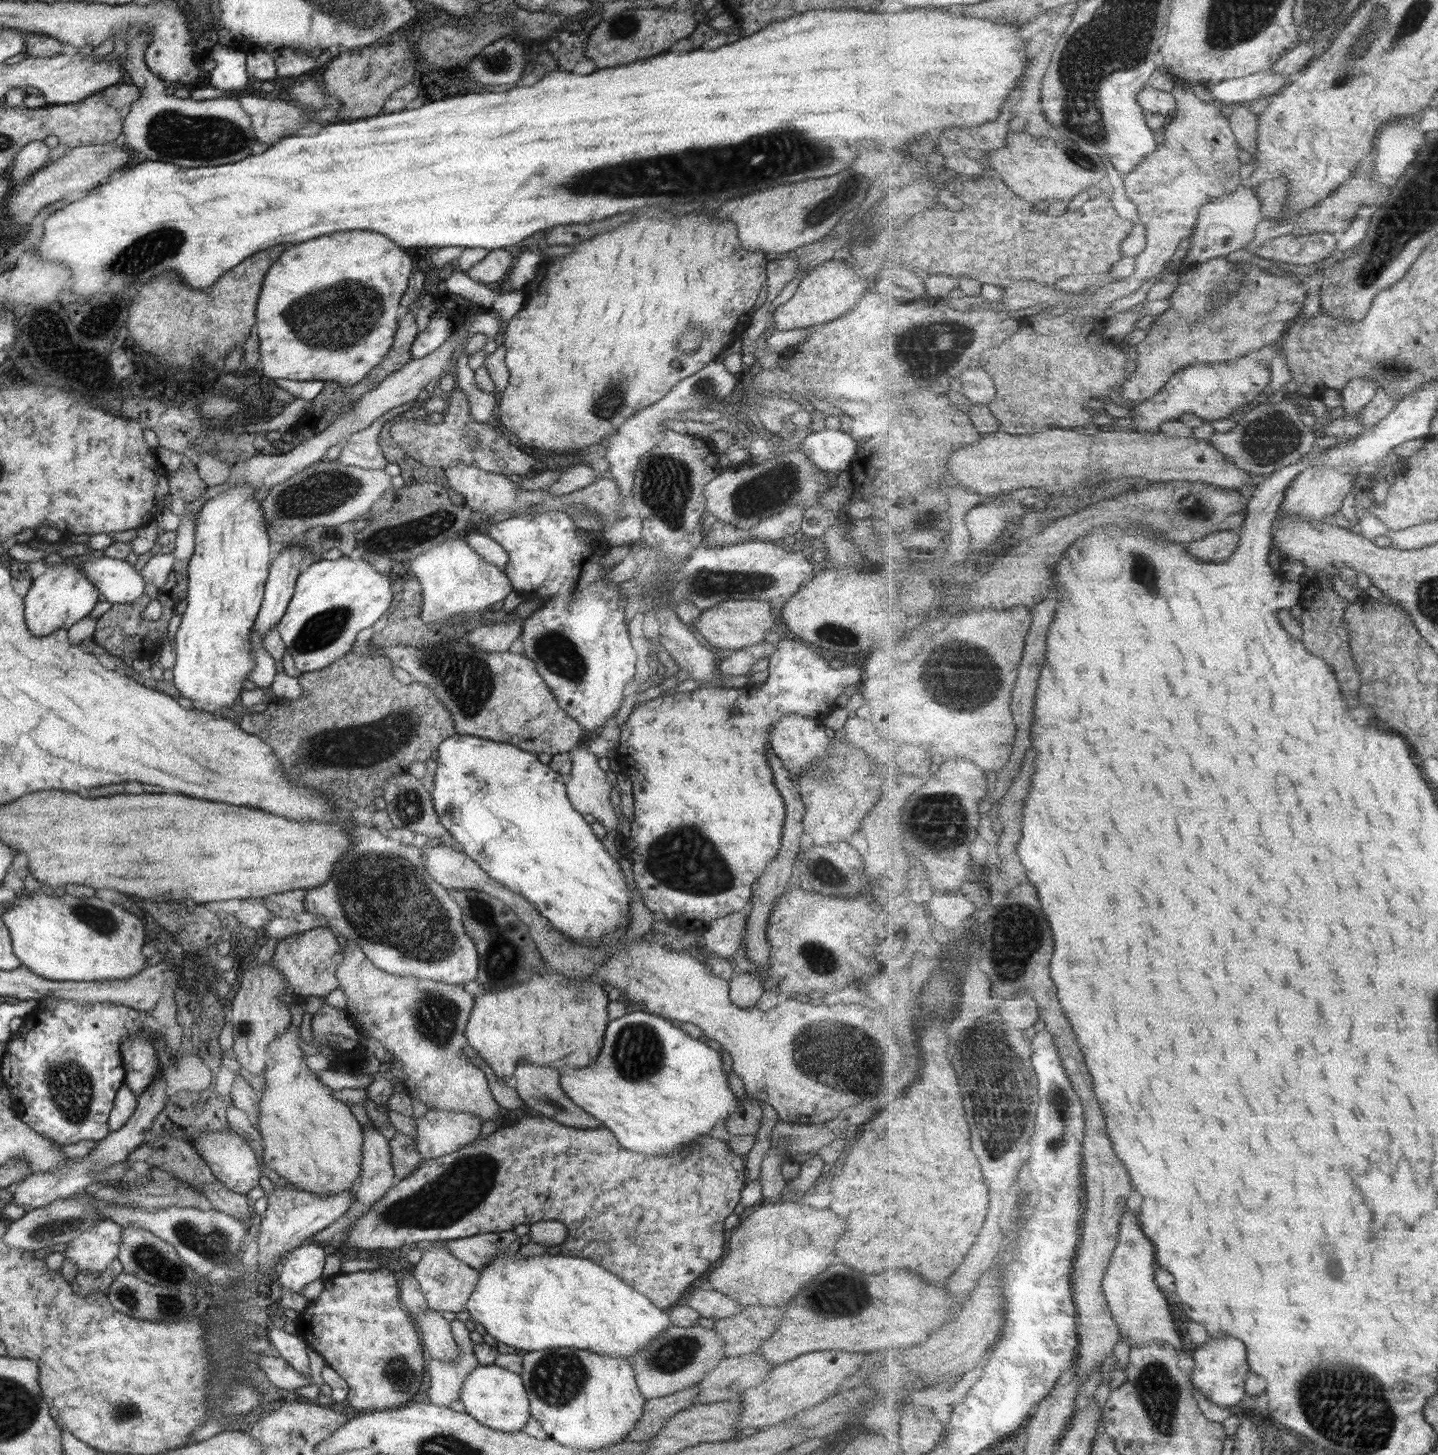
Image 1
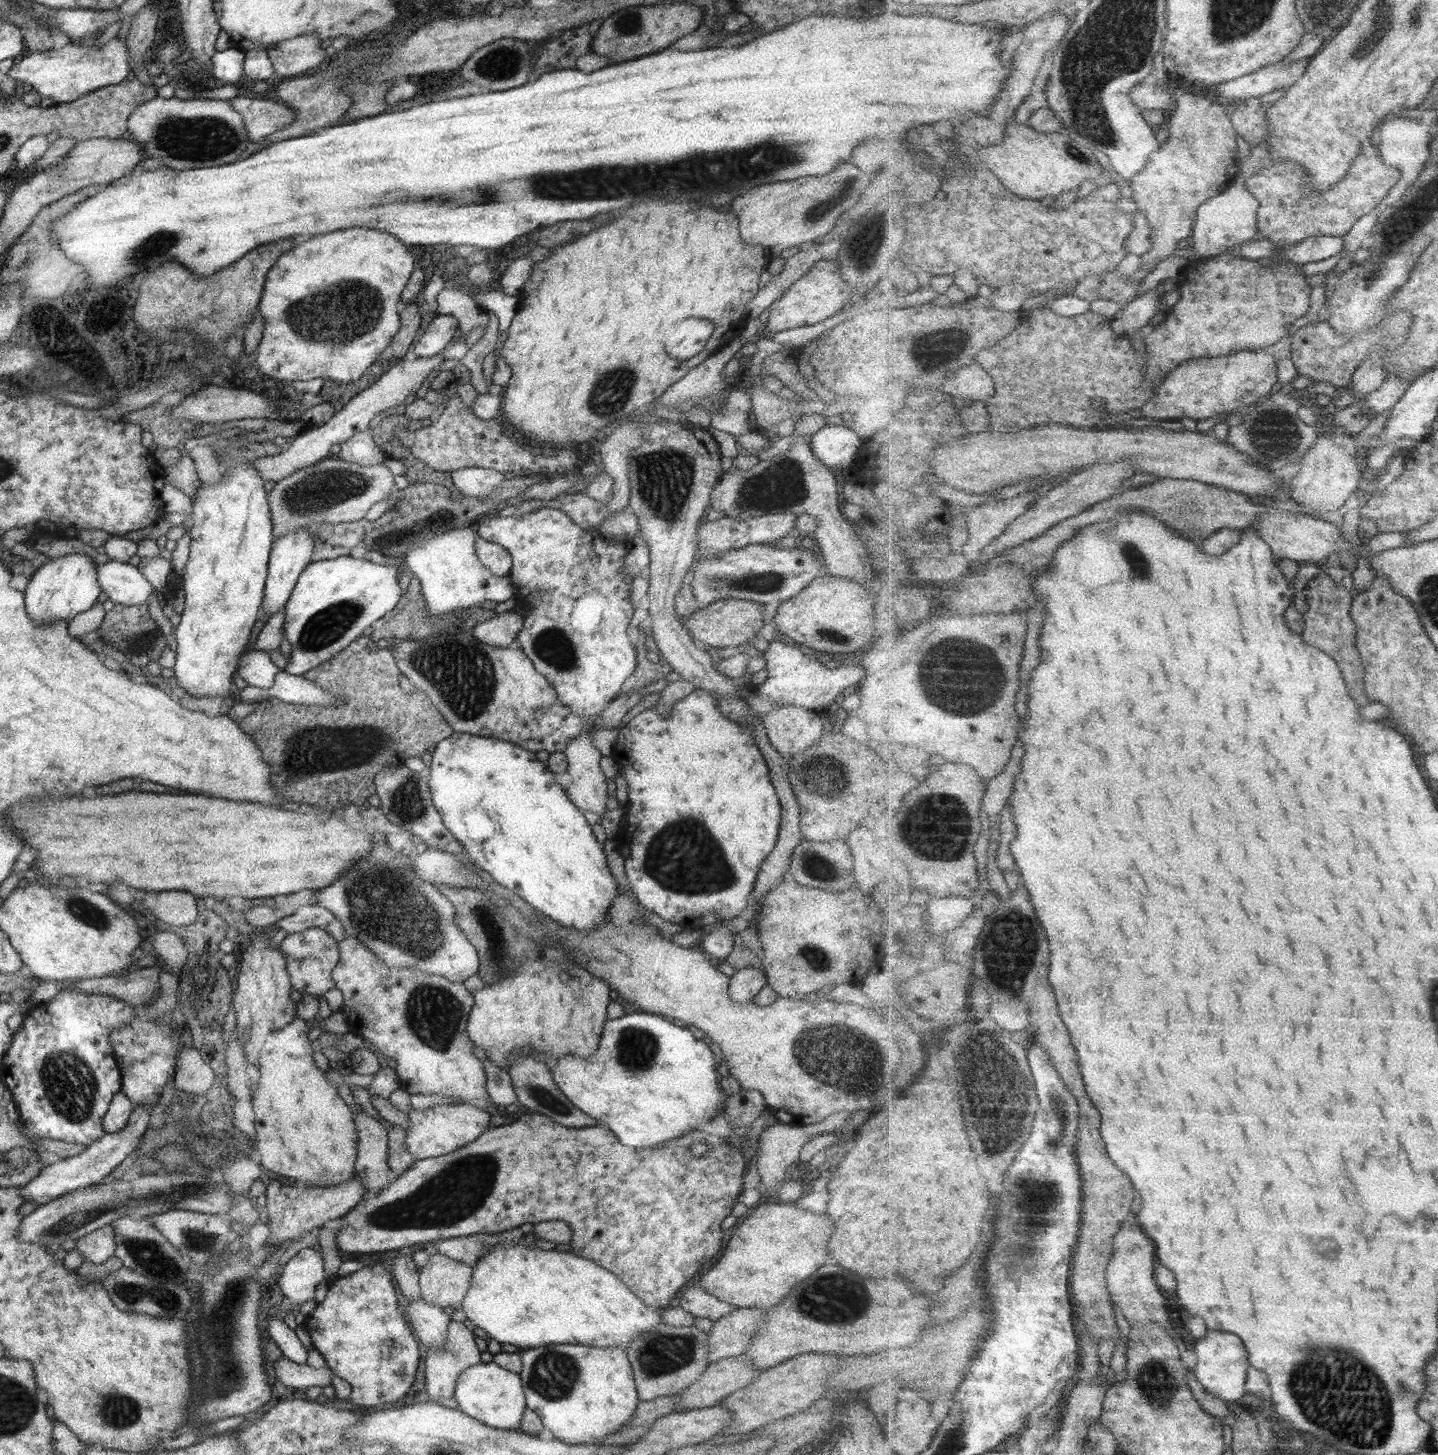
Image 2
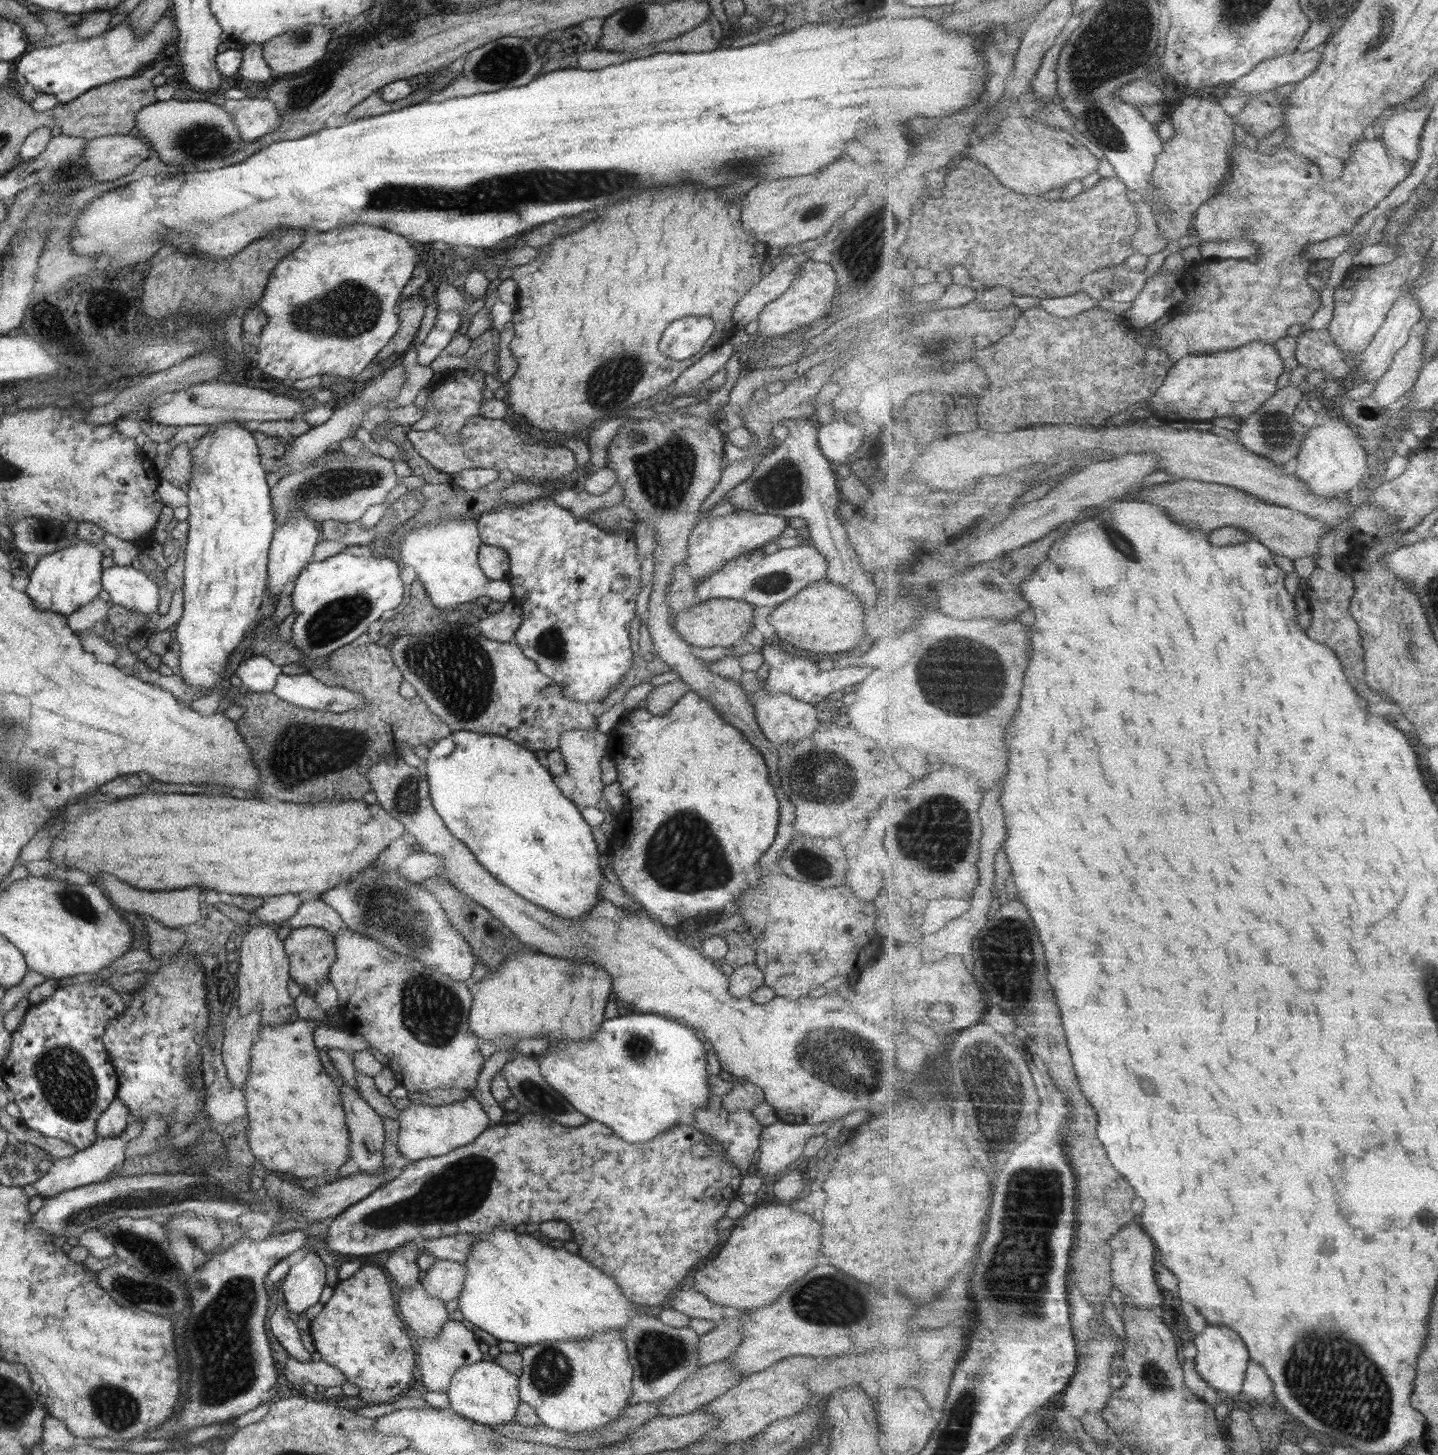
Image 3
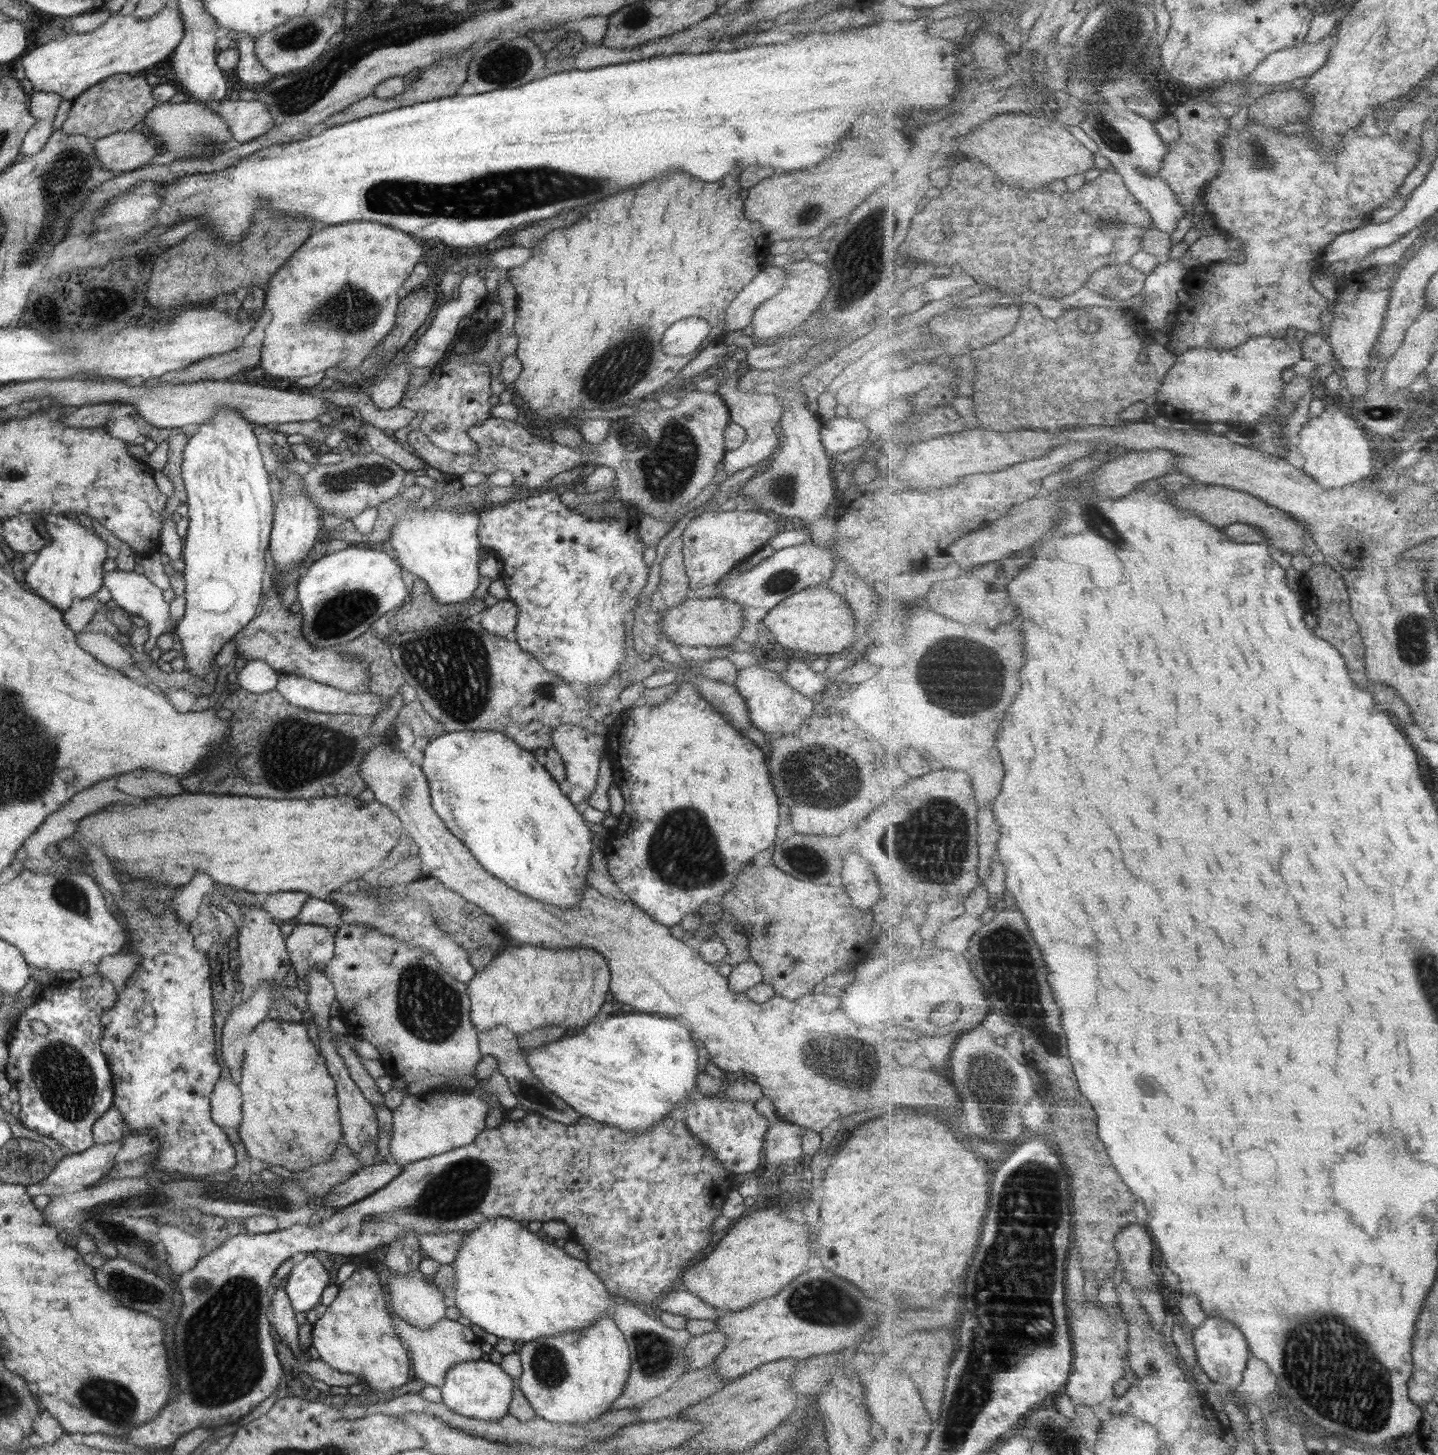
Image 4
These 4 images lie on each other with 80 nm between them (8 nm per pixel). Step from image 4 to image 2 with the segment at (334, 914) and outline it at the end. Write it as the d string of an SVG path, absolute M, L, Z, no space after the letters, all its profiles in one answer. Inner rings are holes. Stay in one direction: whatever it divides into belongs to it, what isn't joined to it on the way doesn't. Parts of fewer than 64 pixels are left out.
M316 904L298 908L289 916L280 918L274 926L284 930L285 934L320 928L328 932L337 944L344 938L341 923L328 910Z

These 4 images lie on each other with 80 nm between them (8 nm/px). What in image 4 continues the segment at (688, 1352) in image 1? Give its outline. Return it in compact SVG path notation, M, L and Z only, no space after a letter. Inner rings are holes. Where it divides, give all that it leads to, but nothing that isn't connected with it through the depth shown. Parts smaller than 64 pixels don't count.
M619 1301L613 1310L612 1320L622 1333L624 1341L627 1342L628 1358L630 1363L629 1376L625 1383L623 1392L618 1395L612 1402L611 1409L619 1410L622 1408L635 1408L638 1405L659 1396L665 1392L671 1385L683 1374L686 1370L685 1356L681 1354L683 1347L687 1345L689 1339L692 1337L686 1329L672 1329L663 1325L655 1316L655 1313L650 1309L639 1306L635 1303L628 1303L627 1301Z

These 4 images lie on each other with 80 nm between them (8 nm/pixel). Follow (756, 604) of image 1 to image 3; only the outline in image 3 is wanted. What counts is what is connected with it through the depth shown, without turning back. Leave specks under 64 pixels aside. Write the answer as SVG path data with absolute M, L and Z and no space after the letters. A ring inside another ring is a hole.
M713 598L698 601L697 604L687 610L673 613L672 625L679 636L690 646L731 648L739 643L744 634L753 627L753 609L752 604L743 601Z

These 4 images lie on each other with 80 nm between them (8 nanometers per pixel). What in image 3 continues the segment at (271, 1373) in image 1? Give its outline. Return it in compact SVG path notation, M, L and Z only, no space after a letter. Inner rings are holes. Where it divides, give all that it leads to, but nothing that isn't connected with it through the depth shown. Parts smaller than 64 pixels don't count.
M289 1359L285 1362L285 1366L279 1372L285 1376L285 1380L291 1384L314 1384L315 1386L340 1386L346 1378L337 1369L323 1363L312 1361L297 1361Z

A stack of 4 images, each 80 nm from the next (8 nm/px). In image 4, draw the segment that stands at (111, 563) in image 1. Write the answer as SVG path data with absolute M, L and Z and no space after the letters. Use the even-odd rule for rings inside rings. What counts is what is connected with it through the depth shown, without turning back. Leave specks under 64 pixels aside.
M114 569L105 571L102 576L102 584L107 588L112 596L113 602L122 610L133 616L137 622L145 624L148 628L148 637L144 642L143 650L149 653L155 648L155 640L159 634L169 631L174 626L169 620L168 604L163 601L162 590L155 587L144 575L137 574L134 571L125 572L124 570Z

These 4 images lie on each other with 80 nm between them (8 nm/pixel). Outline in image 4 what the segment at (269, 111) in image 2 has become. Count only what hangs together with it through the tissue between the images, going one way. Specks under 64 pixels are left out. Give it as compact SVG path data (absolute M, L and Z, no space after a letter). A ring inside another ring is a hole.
M221 99L208 105L214 113L221 115L239 144L262 136L273 128L274 122L263 102L256 100Z

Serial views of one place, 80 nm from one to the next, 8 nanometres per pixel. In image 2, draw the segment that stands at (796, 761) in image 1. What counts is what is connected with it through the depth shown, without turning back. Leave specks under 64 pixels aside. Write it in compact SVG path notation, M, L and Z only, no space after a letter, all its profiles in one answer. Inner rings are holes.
M790 704L772 706L761 720L771 746L786 761L819 742L825 729L822 714Z

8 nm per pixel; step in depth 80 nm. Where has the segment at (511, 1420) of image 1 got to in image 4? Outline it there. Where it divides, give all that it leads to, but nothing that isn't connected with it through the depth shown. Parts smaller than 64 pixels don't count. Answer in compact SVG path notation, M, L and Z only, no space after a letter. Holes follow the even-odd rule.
M480 1359L477 1361L456 1363L444 1375L440 1394L442 1401L449 1410L460 1416L491 1421L501 1419L508 1413L509 1403L515 1387L515 1381L507 1376L498 1364Z

